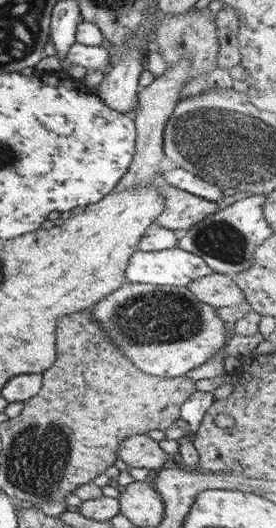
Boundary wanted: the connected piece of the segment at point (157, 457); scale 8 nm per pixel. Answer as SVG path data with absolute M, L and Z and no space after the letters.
M138 434L124 439L119 446L119 459L127 463L129 468L163 469L169 454L155 439L147 434Z

